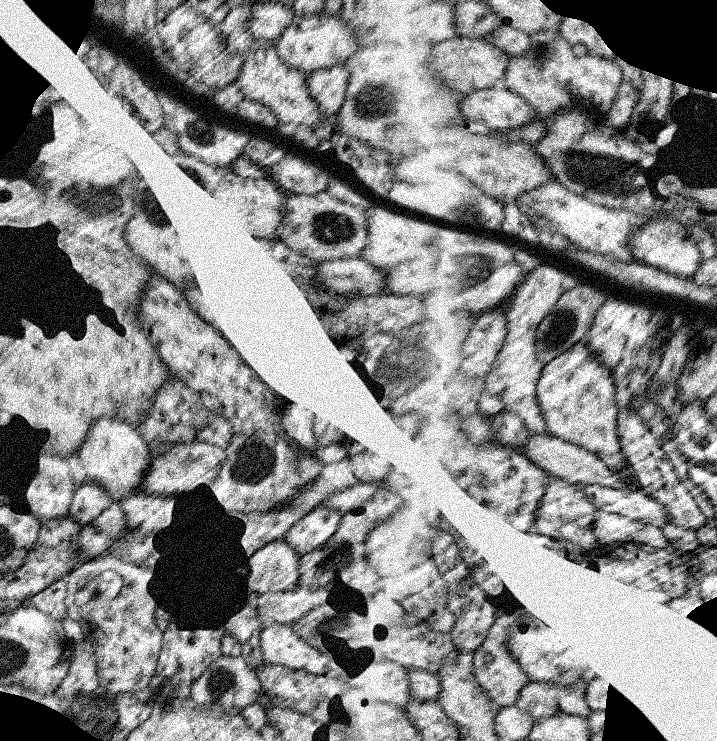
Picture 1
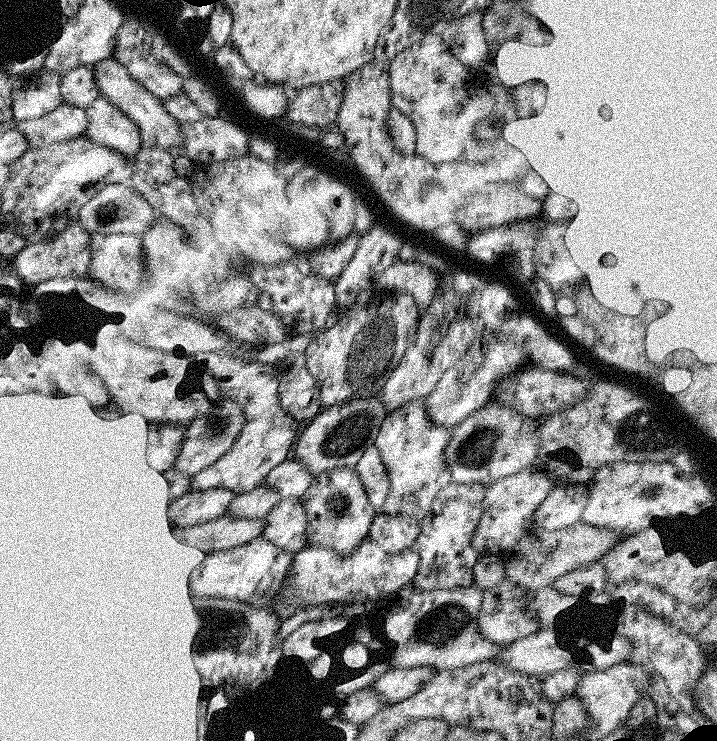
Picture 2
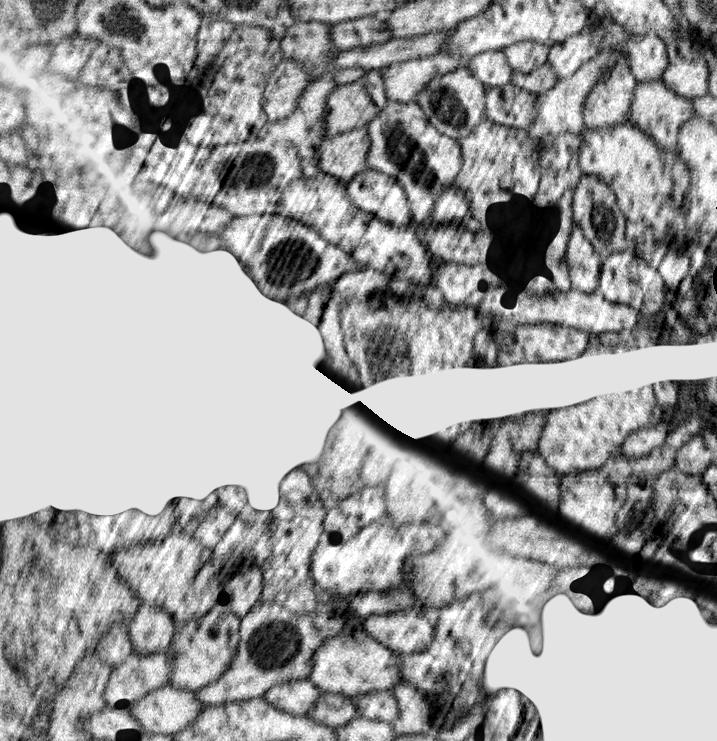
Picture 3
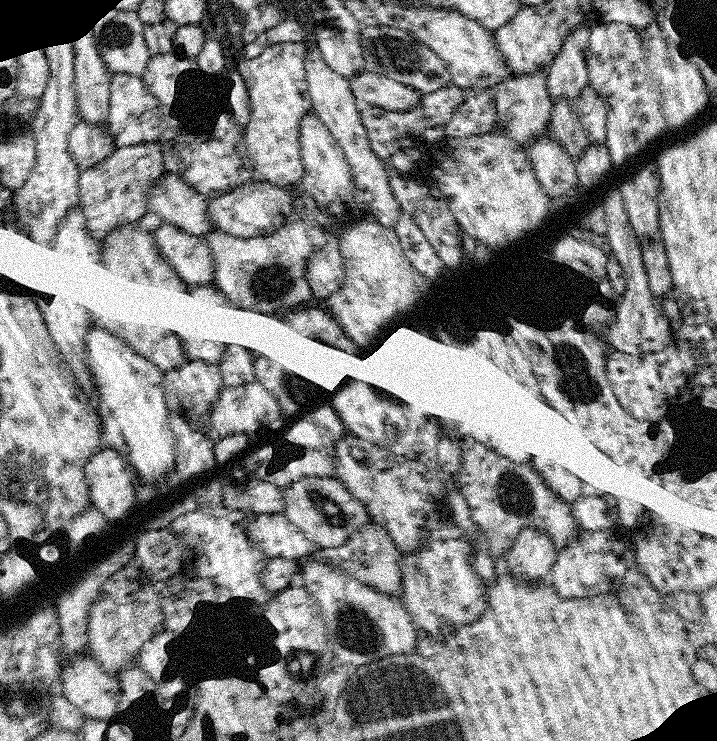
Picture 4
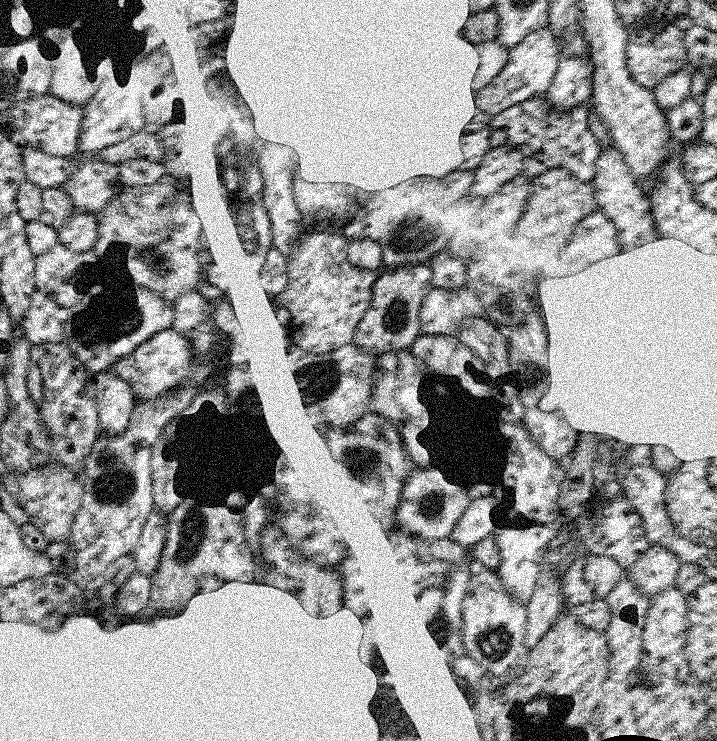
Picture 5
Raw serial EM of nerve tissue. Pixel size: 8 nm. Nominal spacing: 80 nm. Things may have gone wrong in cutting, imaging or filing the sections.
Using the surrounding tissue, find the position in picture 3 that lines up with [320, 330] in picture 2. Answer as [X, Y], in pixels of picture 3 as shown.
[450, 320]

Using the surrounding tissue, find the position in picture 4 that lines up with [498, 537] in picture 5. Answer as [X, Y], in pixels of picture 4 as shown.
[269, 559]

